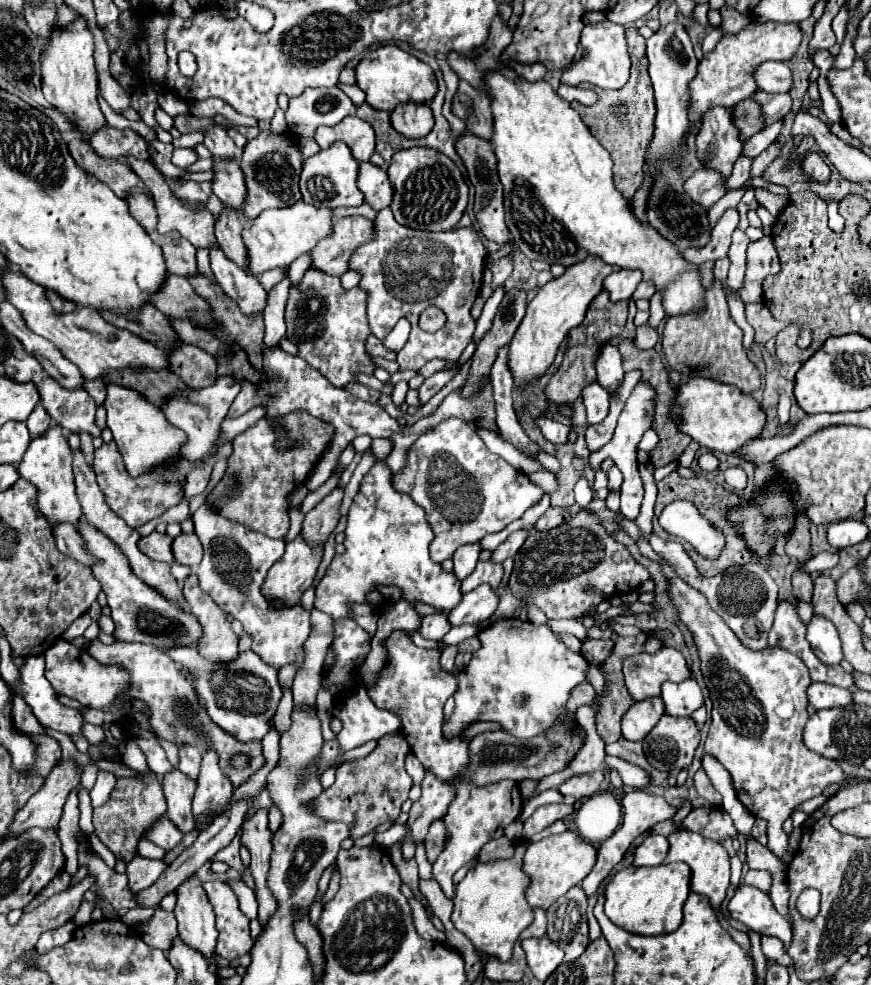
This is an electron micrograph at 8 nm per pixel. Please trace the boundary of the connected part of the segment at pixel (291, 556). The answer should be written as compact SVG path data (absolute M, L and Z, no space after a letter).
M299 533L293 541L287 541L283 557L269 569L267 581L263 583L263 593L271 593L273 597L283 597L287 603L299 601L301 593L313 583L321 559L323 559L323 547L311 547Z

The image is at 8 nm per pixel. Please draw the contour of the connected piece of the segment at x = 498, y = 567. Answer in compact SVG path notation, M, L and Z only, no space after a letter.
M479 561L475 571L461 583L461 591L467 593L471 589L475 589L481 583L489 583L493 589L499 589L503 579L503 565L501 563L493 563L493 561Z

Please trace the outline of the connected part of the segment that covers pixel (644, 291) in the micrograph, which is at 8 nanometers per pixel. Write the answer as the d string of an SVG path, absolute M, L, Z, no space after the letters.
M642 280L641 283L638 285L637 289L635 290L635 292L633 293L632 299L634 301L644 298L650 300L650 298L654 295L654 293L655 287L653 283Z

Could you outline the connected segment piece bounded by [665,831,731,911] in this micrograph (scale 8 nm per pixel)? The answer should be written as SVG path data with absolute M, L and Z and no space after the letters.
M679 831L669 835L669 853L665 857L665 863L673 863L675 859L687 863L691 867L691 891L703 893L711 899L711 905L714 909L721 911L721 903L727 895L729 887L729 855L721 843L715 843L711 839L705 839L697 833L691 831Z

